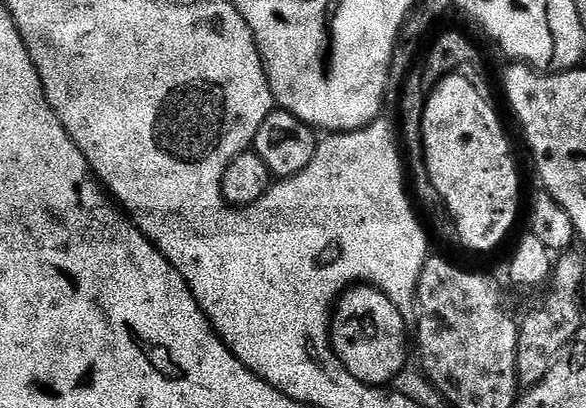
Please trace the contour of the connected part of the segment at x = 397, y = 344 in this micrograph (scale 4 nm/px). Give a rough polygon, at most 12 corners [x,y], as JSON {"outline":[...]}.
{"outline":[[373,285],[338,298],[330,345],[365,385],[407,368],[406,321]]}

